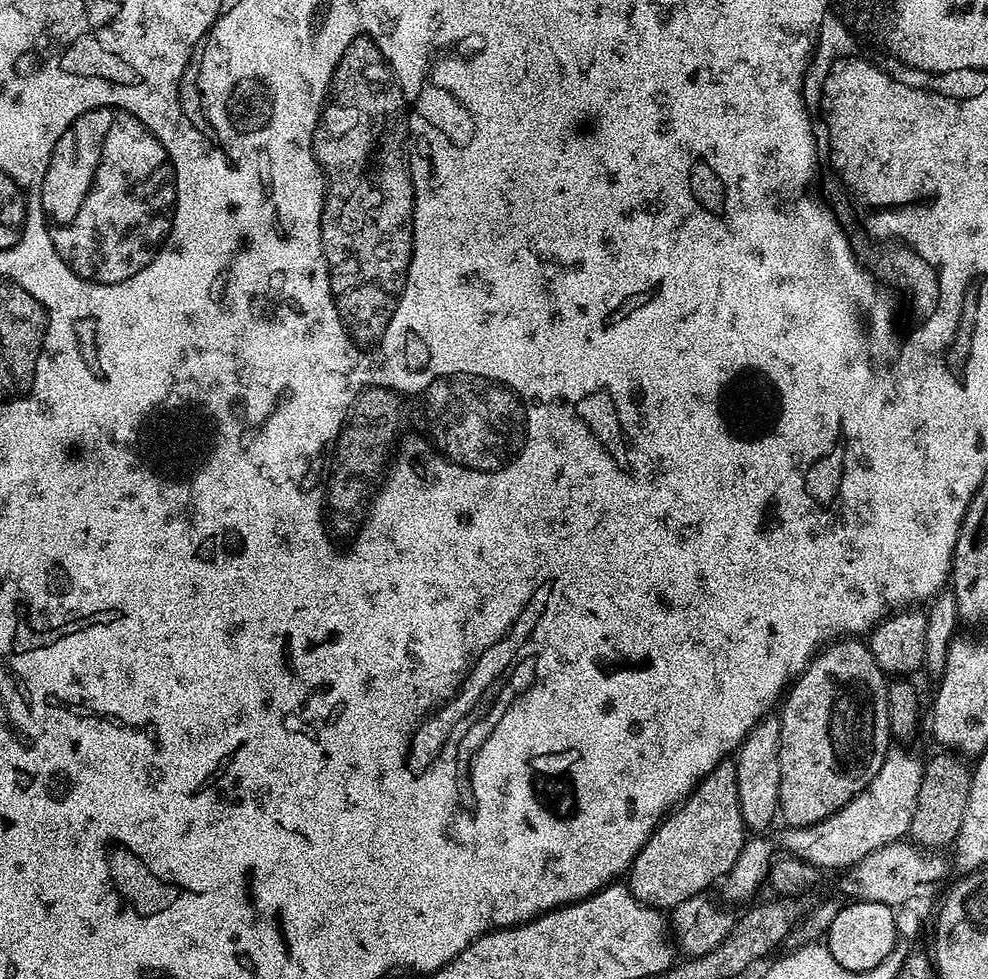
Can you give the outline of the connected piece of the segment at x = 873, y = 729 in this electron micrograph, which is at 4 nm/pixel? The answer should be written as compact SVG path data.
M840 638L835 642L817 652L816 657L805 666L804 673L796 677L787 689L783 697L784 709L778 712L782 726L782 742L780 743L780 761L782 762L782 778L780 779L780 810L779 815L784 816L784 824L788 826L803 826L806 824L817 824L834 814L839 808L844 808L846 802L850 802L862 789L882 770L882 762L886 758L890 747L890 737L893 735L890 730L890 718L888 717L888 685L889 677L874 662L874 654L869 650L867 643L860 638Z

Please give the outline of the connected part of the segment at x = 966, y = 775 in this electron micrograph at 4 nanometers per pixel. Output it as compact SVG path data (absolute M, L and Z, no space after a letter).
M948 750L937 751L931 759L928 758L924 766L922 784L918 790L918 803L911 819L911 830L909 837L917 847L929 850L942 850L943 847L953 845L960 833L962 821L965 817L966 802L969 801L969 782L971 780L971 769L957 753Z

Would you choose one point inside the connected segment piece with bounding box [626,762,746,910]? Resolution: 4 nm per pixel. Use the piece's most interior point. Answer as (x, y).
(699, 840)

